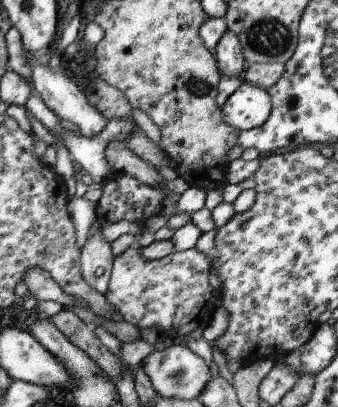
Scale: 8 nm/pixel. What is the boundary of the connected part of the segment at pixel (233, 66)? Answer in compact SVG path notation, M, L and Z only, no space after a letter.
M227 30L223 38L220 38L214 54L222 79L224 76L242 78L248 64L244 59L242 46L240 46L240 40L238 40L236 34Z

